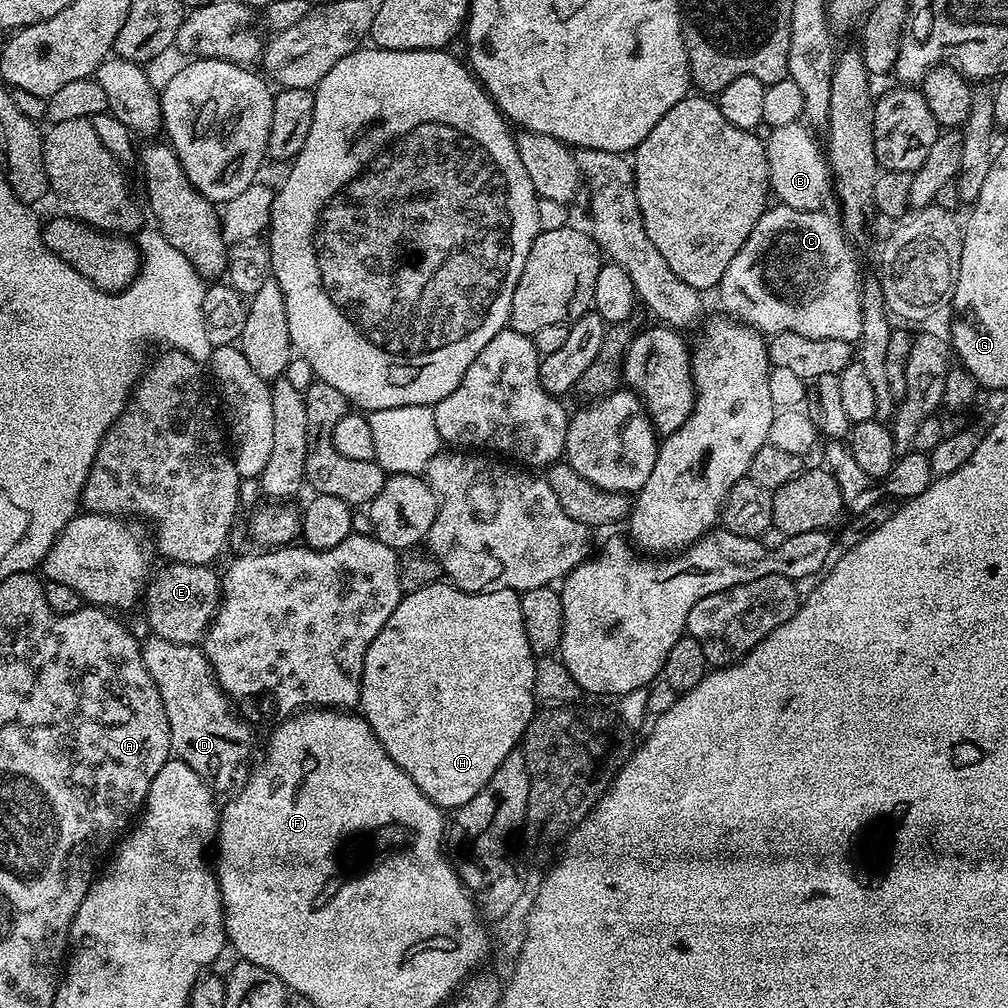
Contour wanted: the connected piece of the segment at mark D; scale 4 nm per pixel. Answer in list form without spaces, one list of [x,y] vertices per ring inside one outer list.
[[[154,635],[147,639],[140,645],[142,662],[146,662],[146,670],[150,670],[150,678],[162,694],[175,759],[186,762],[217,793],[226,791],[240,764],[252,756],[256,736],[251,726],[232,713],[233,701],[212,675],[212,667],[197,645],[166,642],[166,638]]]

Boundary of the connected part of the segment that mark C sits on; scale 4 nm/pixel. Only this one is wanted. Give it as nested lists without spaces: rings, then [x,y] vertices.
[[[781,203],[762,213],[742,250],[738,250],[730,266],[726,266],[726,274],[722,274],[718,285],[720,304],[725,308],[721,309],[731,319],[756,329],[768,338],[780,332],[793,332],[803,334],[805,338],[838,338],[838,342],[851,345],[859,341],[864,317],[860,305],[862,275],[848,249],[849,237],[845,229],[838,223],[837,217],[835,220],[826,213],[824,210],[803,212]]]

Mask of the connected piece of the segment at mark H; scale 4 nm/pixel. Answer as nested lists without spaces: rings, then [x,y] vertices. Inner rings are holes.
[[[437,582],[437,583],[435,583],[435,584],[431,584],[431,585],[430,585],[430,586],[426,586],[426,587],[425,587],[425,588],[423,588],[423,589],[422,589],[422,590],[414,590],[414,591],[413,591],[413,592],[409,592],[409,593],[407,593],[407,594],[404,594],[404,595],[401,595],[401,597],[400,597],[400,601],[399,601],[399,602],[398,602],[398,606],[397,606],[397,607],[396,607],[396,609],[395,609],[395,610],[394,610],[394,614],[390,614],[390,618],[386,618],[386,626],[382,626],[382,630],[378,630],[378,638],[374,638],[374,642],[370,642],[370,646],[369,646],[369,647],[368,647],[368,649],[367,649],[367,650],[366,650],[366,662],[365,662],[365,663],[364,663],[364,665],[363,665],[363,666],[362,666],[362,686],[361,686],[361,687],[360,687],[360,702],[359,702],[359,705],[358,705],[358,708],[359,708],[359,711],[360,711],[360,712],[361,712],[361,713],[362,713],[362,715],[363,715],[363,717],[364,717],[364,721],[366,721],[366,723],[367,723],[367,724],[368,724],[368,725],[369,725],[369,726],[370,726],[370,730],[374,730],[374,734],[375,734],[375,735],[376,735],[376,737],[377,737],[377,738],[378,738],[378,742],[382,742],[382,746],[383,746],[383,747],[384,747],[384,749],[385,749],[385,750],[386,750],[386,754],[390,754],[390,758],[391,758],[391,759],[392,759],[392,761],[394,761],[394,763],[396,763],[396,765],[398,765],[398,766],[399,766],[399,767],[400,767],[400,768],[401,768],[401,769],[402,769],[402,770],[406,770],[406,774],[407,774],[407,775],[408,775],[408,776],[409,776],[409,778],[411,778],[411,780],[412,780],[412,781],[413,781],[413,782],[414,782],[414,786],[418,786],[418,790],[422,790],[422,794],[426,794],[426,798],[430,798],[430,799],[431,799],[431,800],[432,800],[432,801],[433,801],[433,802],[435,802],[435,804],[436,804],[436,805],[438,805],[438,807],[440,807],[440,809],[442,809],[442,810],[455,810],[455,809],[458,809],[458,808],[460,808],[460,807],[461,807],[461,806],[462,806],[462,805],[464,805],[464,804],[465,804],[465,803],[466,803],[466,802],[470,802],[470,798],[474,798],[474,794],[478,794],[478,790],[482,790],[482,786],[486,786],[486,782],[490,782],[490,778],[491,778],[491,777],[492,777],[492,775],[493,775],[493,774],[494,774],[494,770],[498,770],[498,766],[502,766],[502,758],[506,758],[506,754],[510,754],[510,753],[511,753],[511,752],[515,752],[515,751],[517,751],[517,748],[518,748],[518,745],[519,745],[519,744],[520,744],[520,743],[521,743],[521,741],[523,741],[523,739],[524,739],[524,731],[525,731],[525,730],[527,730],[527,728],[528,728],[528,724],[529,724],[529,722],[530,722],[530,721],[531,721],[531,720],[532,720],[532,718],[533,718],[533,716],[535,716],[535,715],[536,715],[536,713],[537,713],[537,711],[538,711],[538,701],[537,701],[537,698],[536,698],[536,695],[534,695],[534,693],[533,693],[533,692],[532,692],[532,691],[533,691],[533,690],[534,690],[534,670],[535,670],[535,669],[536,669],[536,662],[537,662],[537,657],[535,657],[535,656],[533,656],[533,654],[532,654],[532,651],[531,651],[531,650],[530,650],[530,642],[526,642],[526,626],[525,626],[525,625],[524,625],[524,623],[523,623],[523,622],[522,622],[522,606],[521,606],[521,605],[520,605],[520,596],[519,596],[519,595],[517,595],[517,593],[515,593],[515,592],[511,592],[511,591],[510,591],[510,590],[494,590],[494,591],[493,591],[493,592],[464,592],[464,591],[462,591],[462,590],[461,590],[461,588],[457,588],[457,587],[455,587],[455,586],[453,586],[453,585],[452,585],[452,584],[451,584],[451,583],[448,583],[448,582]]]

